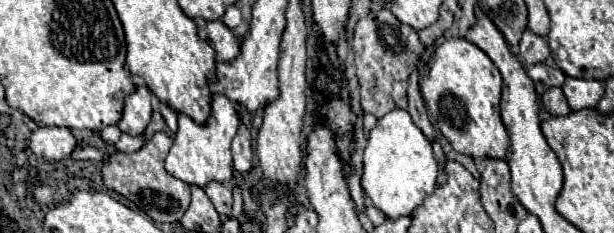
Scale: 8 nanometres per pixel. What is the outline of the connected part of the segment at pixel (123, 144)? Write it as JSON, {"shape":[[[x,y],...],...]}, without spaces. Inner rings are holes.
{"shape":[[[122,133],[120,139],[115,144],[115,148],[122,152],[135,152],[139,150],[146,142],[144,134],[142,136],[132,137]]]}

